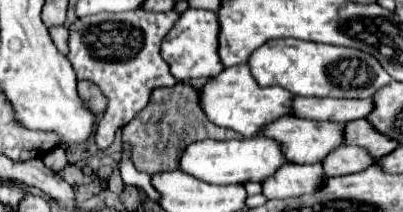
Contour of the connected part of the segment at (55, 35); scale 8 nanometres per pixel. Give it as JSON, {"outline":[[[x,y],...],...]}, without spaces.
{"outline":[[[53,27],[50,29],[49,34],[55,43],[55,46],[63,55],[67,55],[67,41],[69,38],[69,31],[64,27]]]}

